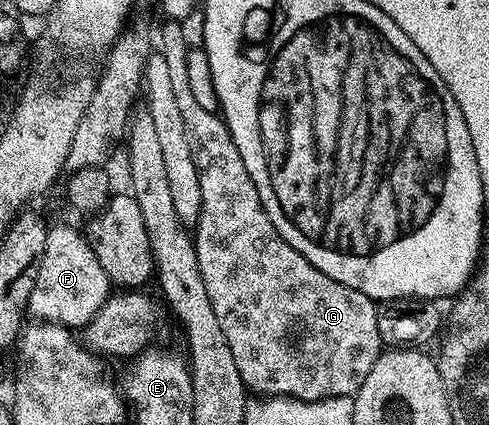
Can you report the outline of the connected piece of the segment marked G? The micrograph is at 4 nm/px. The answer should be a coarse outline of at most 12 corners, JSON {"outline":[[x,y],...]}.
{"outline":[[156,47],[196,177],[208,301],[247,392],[352,397],[384,350],[375,300],[268,217],[221,114]]}

